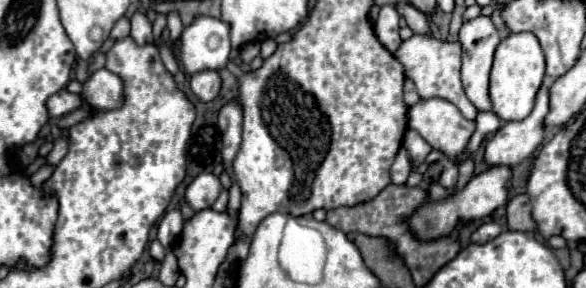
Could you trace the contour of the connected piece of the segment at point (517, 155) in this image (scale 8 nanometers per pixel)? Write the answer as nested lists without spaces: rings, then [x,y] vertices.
[[[545,80],[537,94],[533,112],[525,120],[507,122],[491,136],[491,140],[485,146],[485,154],[483,154],[485,164],[515,168],[525,158],[529,158],[533,150],[543,142],[543,136],[545,136],[543,118],[549,110],[547,88],[549,88],[549,82]]]

